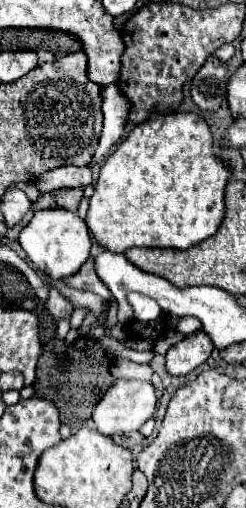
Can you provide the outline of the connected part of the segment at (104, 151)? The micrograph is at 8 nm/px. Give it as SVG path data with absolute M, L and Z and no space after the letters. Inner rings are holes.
M110 84L104 88L104 104L102 104L102 112L104 112L104 128L102 128L102 138L98 142L98 148L92 156L90 166L98 164L104 156L110 154L112 146L122 138L126 122L128 122L128 114L130 114L130 100L124 96L124 92L116 86Z

